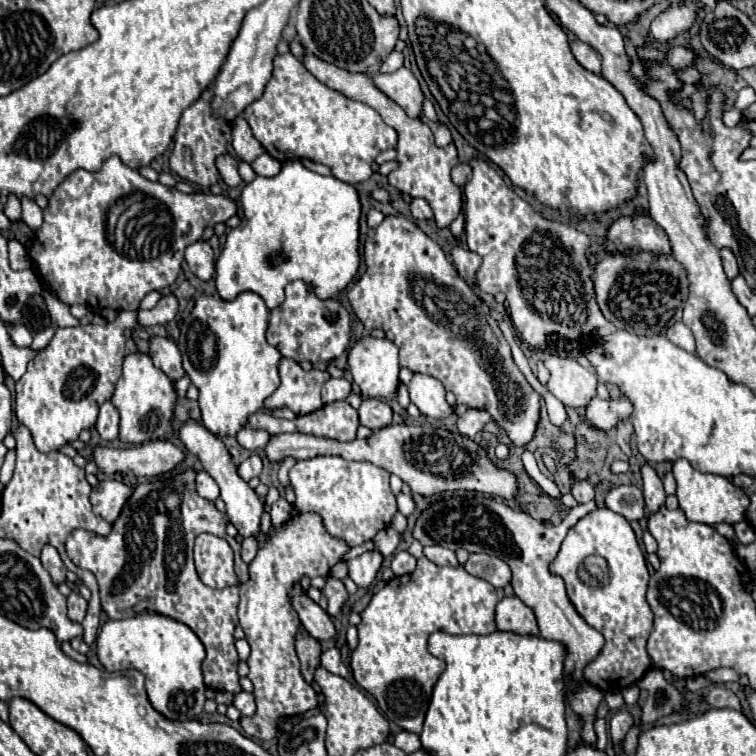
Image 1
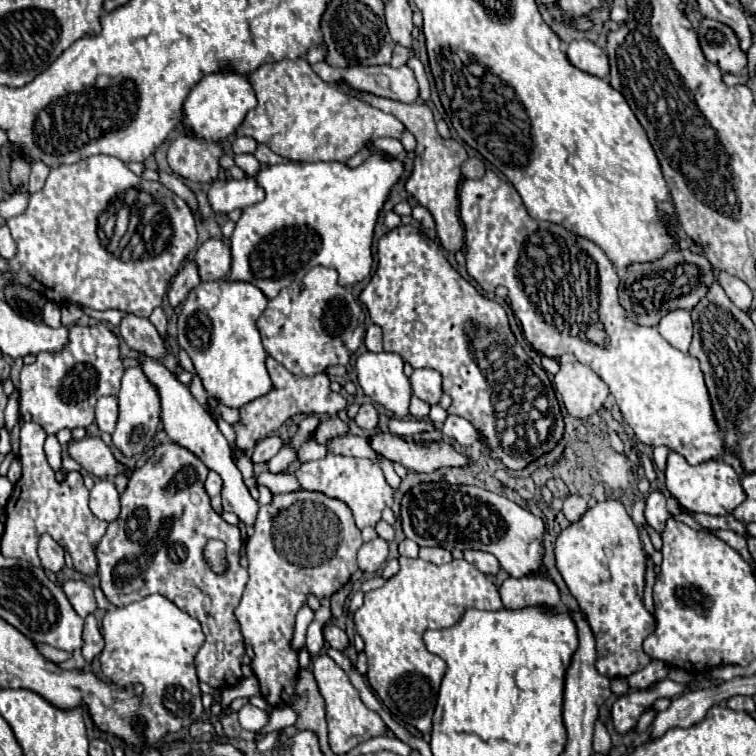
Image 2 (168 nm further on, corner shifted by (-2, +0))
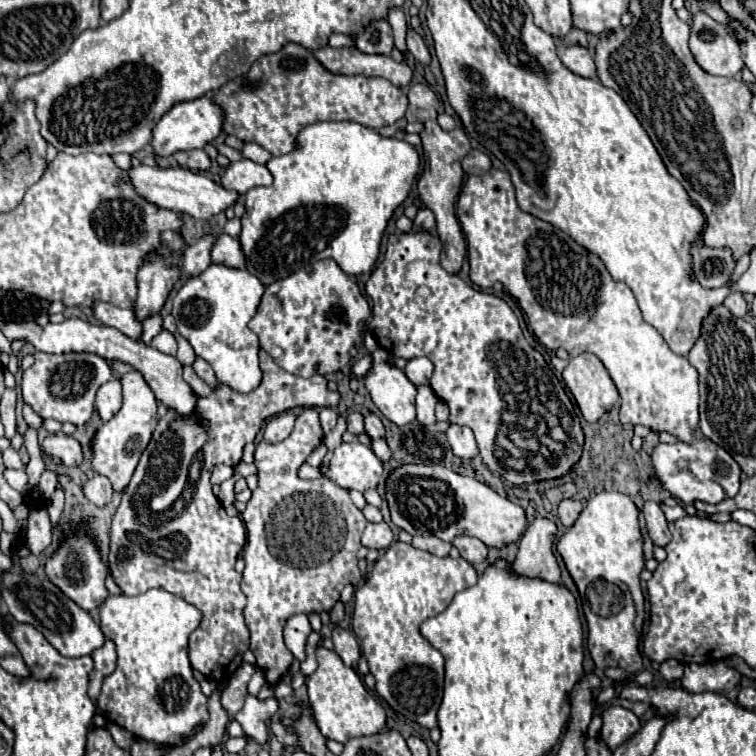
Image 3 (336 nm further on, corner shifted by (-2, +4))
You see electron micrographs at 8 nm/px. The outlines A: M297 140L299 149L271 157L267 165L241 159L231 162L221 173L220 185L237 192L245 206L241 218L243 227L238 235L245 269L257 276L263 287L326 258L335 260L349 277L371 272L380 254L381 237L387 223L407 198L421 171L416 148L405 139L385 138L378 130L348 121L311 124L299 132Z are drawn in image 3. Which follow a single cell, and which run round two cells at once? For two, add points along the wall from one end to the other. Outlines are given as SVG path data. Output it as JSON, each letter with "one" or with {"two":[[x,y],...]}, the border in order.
{"A":{"two":[[266,165],[265,167],[272,181],[265,186],[253,187],[242,199]]}}

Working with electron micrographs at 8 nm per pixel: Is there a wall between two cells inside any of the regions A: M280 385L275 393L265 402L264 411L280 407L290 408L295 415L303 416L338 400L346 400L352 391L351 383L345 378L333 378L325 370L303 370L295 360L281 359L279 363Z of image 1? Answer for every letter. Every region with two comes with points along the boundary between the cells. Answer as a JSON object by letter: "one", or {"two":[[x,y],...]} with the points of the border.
{"A":{"two":[[331,377],[321,387],[321,400],[324,403]]}}

